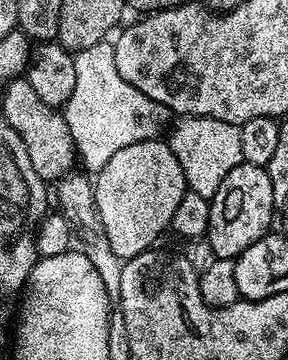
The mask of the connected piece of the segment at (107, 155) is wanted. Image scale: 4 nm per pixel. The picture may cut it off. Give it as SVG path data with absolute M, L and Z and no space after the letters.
M111 43L95 44L75 53L75 57L74 94L70 94L62 111L74 138L79 163L85 164L89 173L97 174L118 150L136 142L157 139L164 123L165 128L169 123L170 113L166 106L146 98L142 90L130 86L130 82L118 74Z

